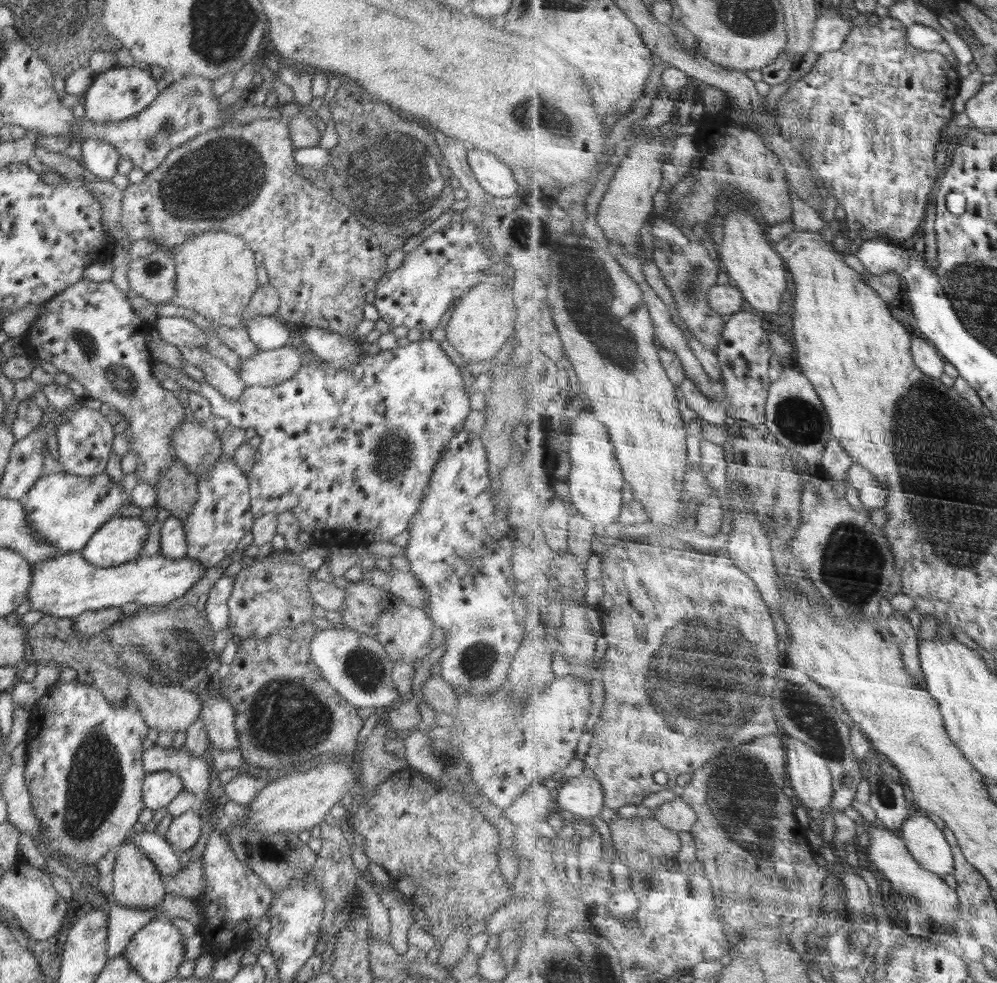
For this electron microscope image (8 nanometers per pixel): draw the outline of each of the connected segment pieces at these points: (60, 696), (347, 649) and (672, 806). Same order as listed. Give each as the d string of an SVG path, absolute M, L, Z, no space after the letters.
M77 679L51 684L30 712L31 725L24 740L27 761L23 777L31 794L32 812L51 850L68 862L65 866L74 870L95 865L110 848L124 844L145 807L141 792L147 772L142 762L145 751L142 742L149 726L132 701L114 708L97 688Z
M318 629L310 644L310 654L324 680L356 709L388 710L394 707L394 700L401 697L391 677L394 662L374 638L349 629Z
M682 796L656 807L653 813L664 826L678 832L691 832L699 822L699 813Z

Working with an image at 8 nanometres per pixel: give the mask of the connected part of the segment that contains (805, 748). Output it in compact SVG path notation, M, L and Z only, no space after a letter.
M791 737L788 747L789 780L807 810L824 810L834 802L835 777L827 757L807 742Z

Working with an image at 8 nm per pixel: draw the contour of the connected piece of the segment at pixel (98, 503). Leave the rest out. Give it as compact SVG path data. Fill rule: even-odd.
M52 472L32 485L23 499L23 507L32 530L41 541L50 543L61 553L80 553L90 537L127 502L124 488L110 480L107 473L87 479Z

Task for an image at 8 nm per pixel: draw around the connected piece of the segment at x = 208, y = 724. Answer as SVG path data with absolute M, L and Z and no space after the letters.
M209 692L201 698L200 719L204 721L209 741L218 750L239 748L233 707L218 692Z

